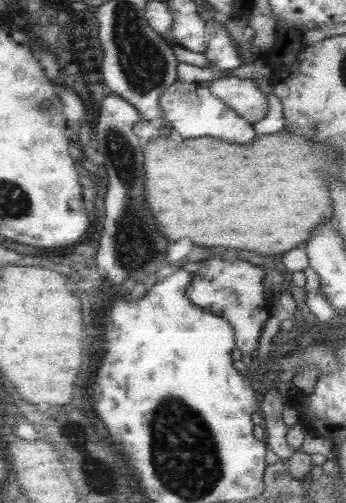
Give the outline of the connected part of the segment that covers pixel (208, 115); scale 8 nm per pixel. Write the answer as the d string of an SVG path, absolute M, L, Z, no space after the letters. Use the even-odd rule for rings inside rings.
M175 80L158 95L158 104L161 110L160 119L166 120L170 124L170 130L176 130L181 139L212 137L232 144L244 144L256 136L252 128L253 123L240 118L236 112L218 100L218 97L212 96L208 87L200 87L198 83Z

